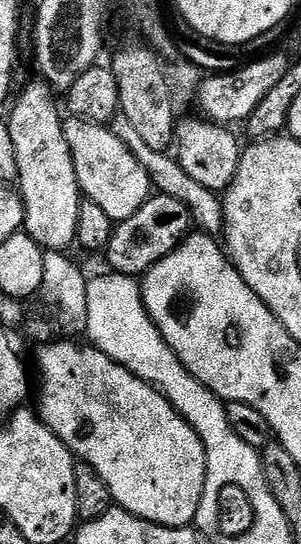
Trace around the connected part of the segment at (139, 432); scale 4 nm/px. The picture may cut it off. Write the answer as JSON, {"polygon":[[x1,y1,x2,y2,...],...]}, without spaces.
{"polygon":[[49,342,38,347,41,349,37,352,37,372,41,375,41,408,39,407,41,421,73,451,74,457,78,461,89,464,97,471,99,478,103,478,103,482,107,482,107,490,111,490,116,507,127,510,147,522,155,522,168,528,190,527,197,519,197,511,201,505,205,479,207,478,207,454,199,434,195,434,193,427,177,413,175,406,171,406,171,402,167,402,167,398,159,389,152,388,147,382,135,378,135,374,131,374,131,370,119,366,111,358,107,358,107,354,103,354,99,349,92,346,80,348,77,344,53,343]]}

